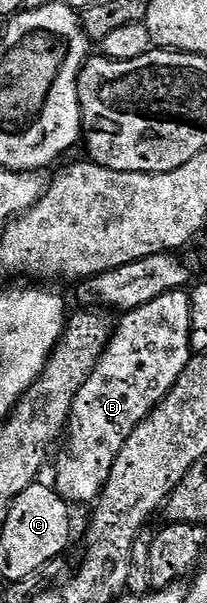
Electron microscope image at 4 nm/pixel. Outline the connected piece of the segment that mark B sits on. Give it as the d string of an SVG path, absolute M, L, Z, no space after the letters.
M172 290L151 300L151 304L143 304L143 308L126 310L120 315L109 347L103 352L99 364L91 372L87 384L79 388L73 401L73 410L69 413L67 425L69 451L57 462L57 482L55 481L57 493L66 502L96 503L97 495L105 487L107 476L111 476L115 456L119 456L119 452L123 452L123 444L127 444L127 436L131 436L131 432L135 432L140 422L145 421L145 417L164 400L167 392L171 392L175 380L179 380L183 368L187 368L191 357L190 328L189 296L185 290Z

